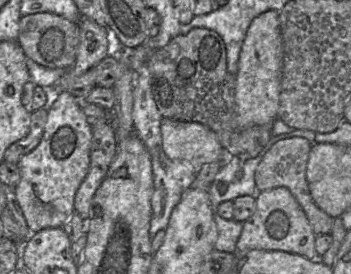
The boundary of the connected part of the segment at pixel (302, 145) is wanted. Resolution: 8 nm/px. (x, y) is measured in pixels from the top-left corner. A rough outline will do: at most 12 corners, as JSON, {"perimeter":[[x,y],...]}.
{"perimeter":[[274,143],[255,170],[258,192],[286,187],[316,236],[334,218],[311,197],[306,178],[313,144]]}

